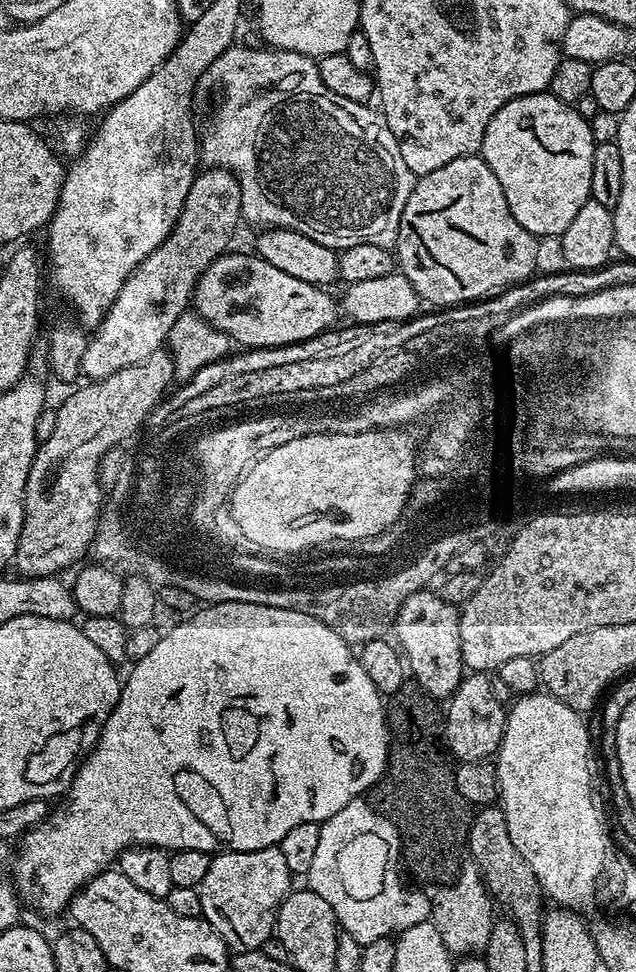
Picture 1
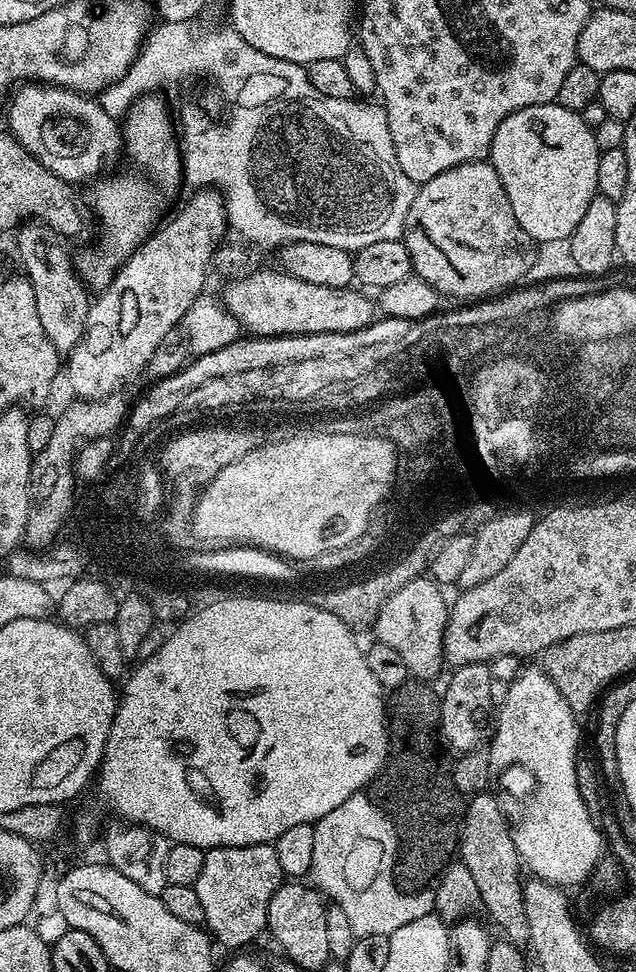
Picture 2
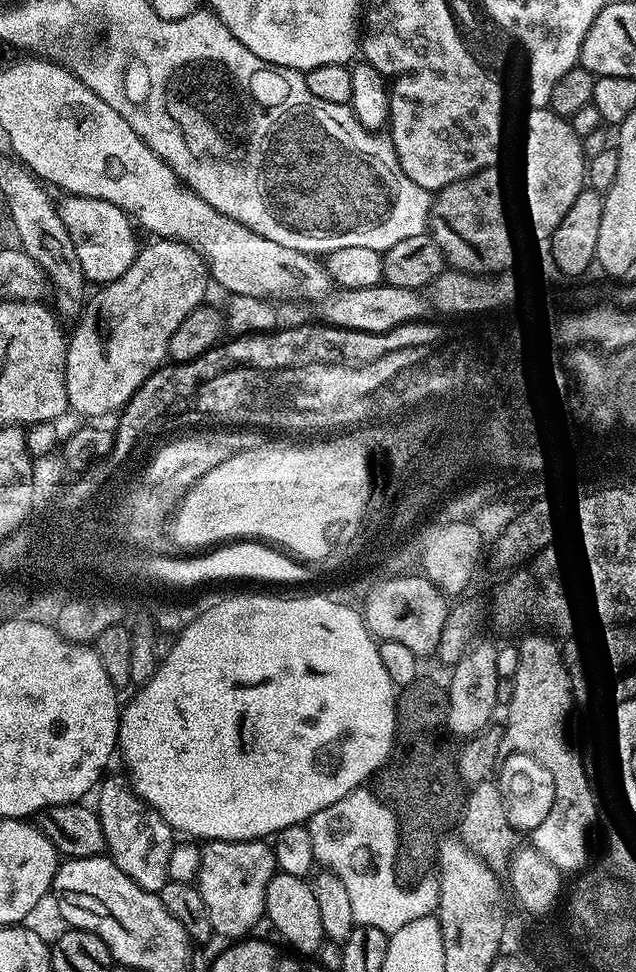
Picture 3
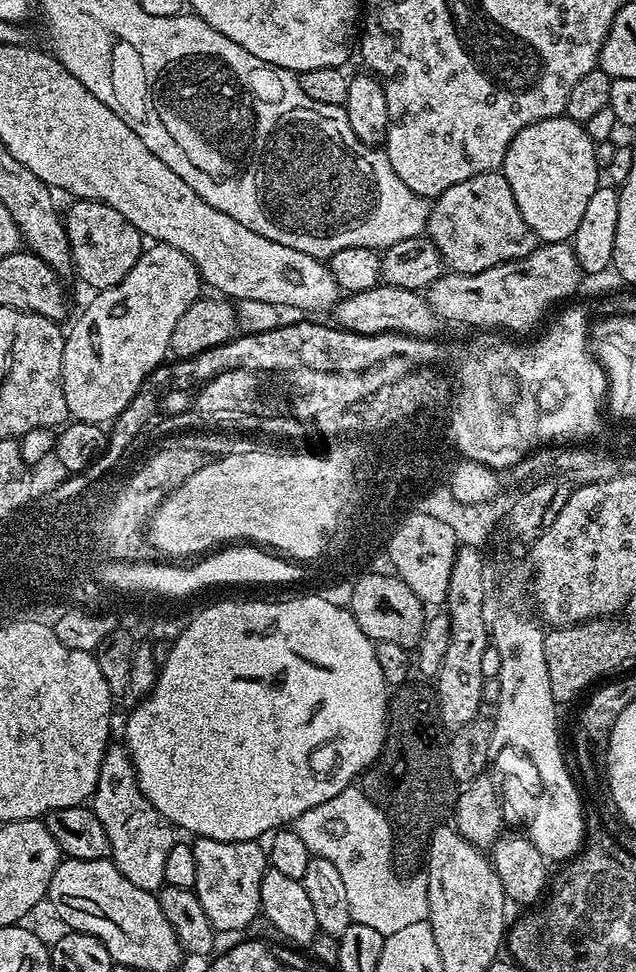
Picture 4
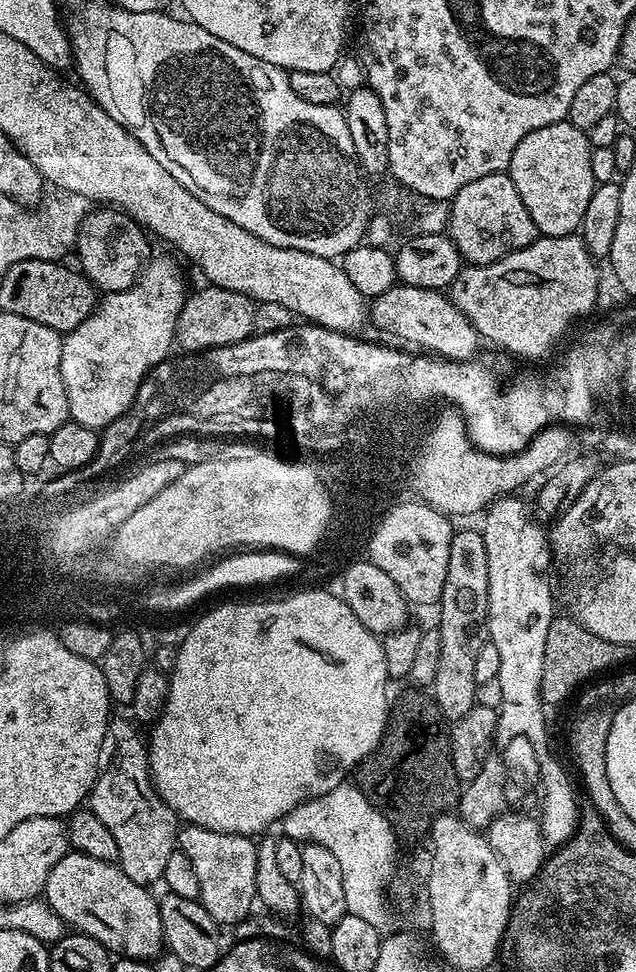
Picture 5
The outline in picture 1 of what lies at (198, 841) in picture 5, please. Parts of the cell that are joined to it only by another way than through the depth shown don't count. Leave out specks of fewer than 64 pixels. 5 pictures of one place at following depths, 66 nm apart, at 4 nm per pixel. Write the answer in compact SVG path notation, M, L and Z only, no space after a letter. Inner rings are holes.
M279 846L275 848L263 848L262 850L246 850L245 852L218 852L212 856L210 862L210 870L206 870L206 878L202 878L199 886L200 901L202 902L202 916L203 919L210 922L210 926L214 926L216 933L223 938L225 944L235 946L241 944L239 947L244 950L260 950L265 947L273 939L274 929L276 926L276 915L280 909L280 903L288 897L288 893L293 891L294 874L290 870L290 866L286 866L286 858L282 858L282 850Z

